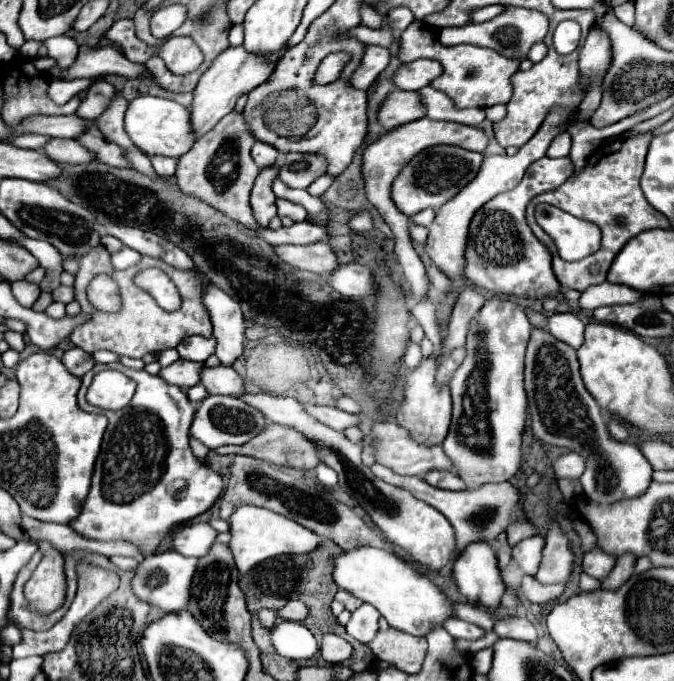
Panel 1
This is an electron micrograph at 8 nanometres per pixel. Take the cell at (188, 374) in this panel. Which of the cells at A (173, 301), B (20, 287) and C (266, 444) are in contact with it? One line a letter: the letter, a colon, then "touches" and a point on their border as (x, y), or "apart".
A: apart
B: apart
C: apart

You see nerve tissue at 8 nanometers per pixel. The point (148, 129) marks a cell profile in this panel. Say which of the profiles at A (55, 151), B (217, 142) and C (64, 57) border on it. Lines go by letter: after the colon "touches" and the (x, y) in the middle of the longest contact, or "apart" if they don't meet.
A: apart
B: touches (188, 150)
C: apart

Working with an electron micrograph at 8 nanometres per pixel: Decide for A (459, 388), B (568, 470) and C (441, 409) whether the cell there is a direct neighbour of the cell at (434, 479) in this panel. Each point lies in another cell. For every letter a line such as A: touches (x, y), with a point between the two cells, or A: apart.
A: touches (462, 479)
B: apart
C: apart

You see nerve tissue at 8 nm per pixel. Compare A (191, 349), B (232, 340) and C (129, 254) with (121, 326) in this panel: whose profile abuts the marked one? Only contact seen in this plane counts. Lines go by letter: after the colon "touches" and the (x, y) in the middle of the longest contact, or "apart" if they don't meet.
A: touches (192, 336)
B: touches (207, 310)
C: touches (124, 268)

